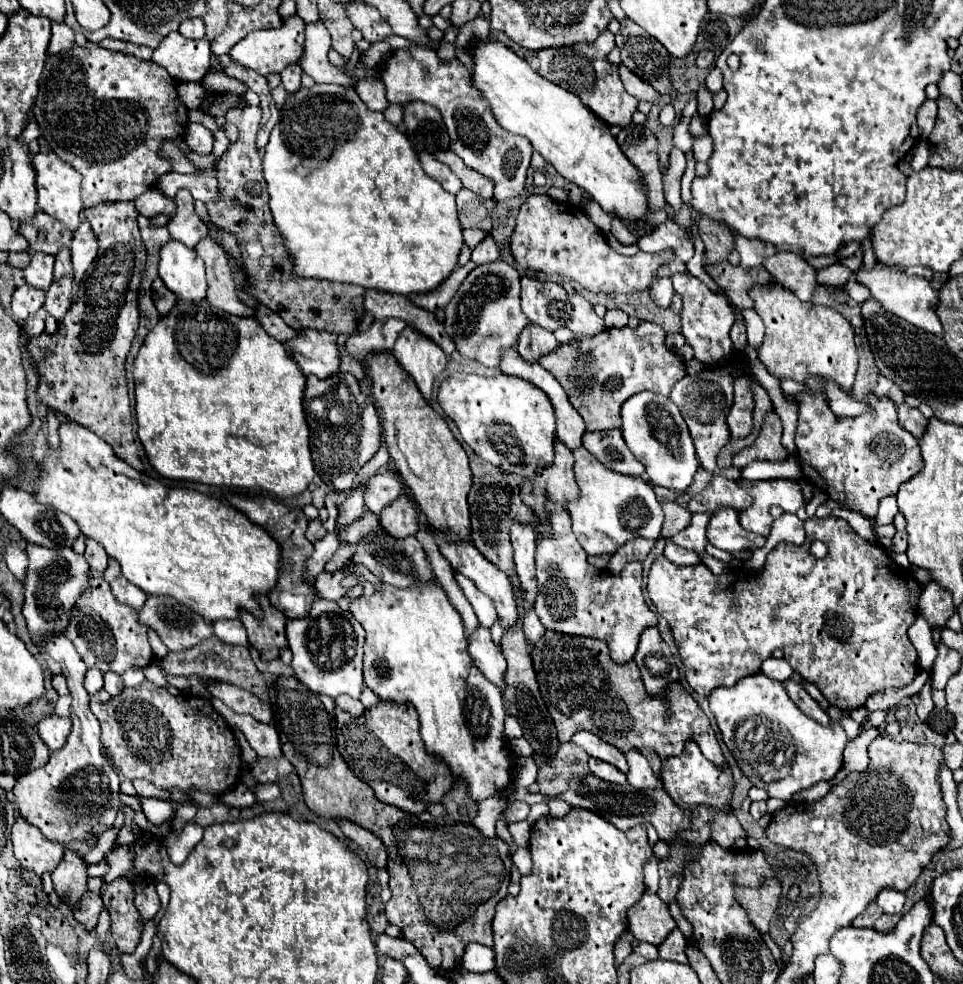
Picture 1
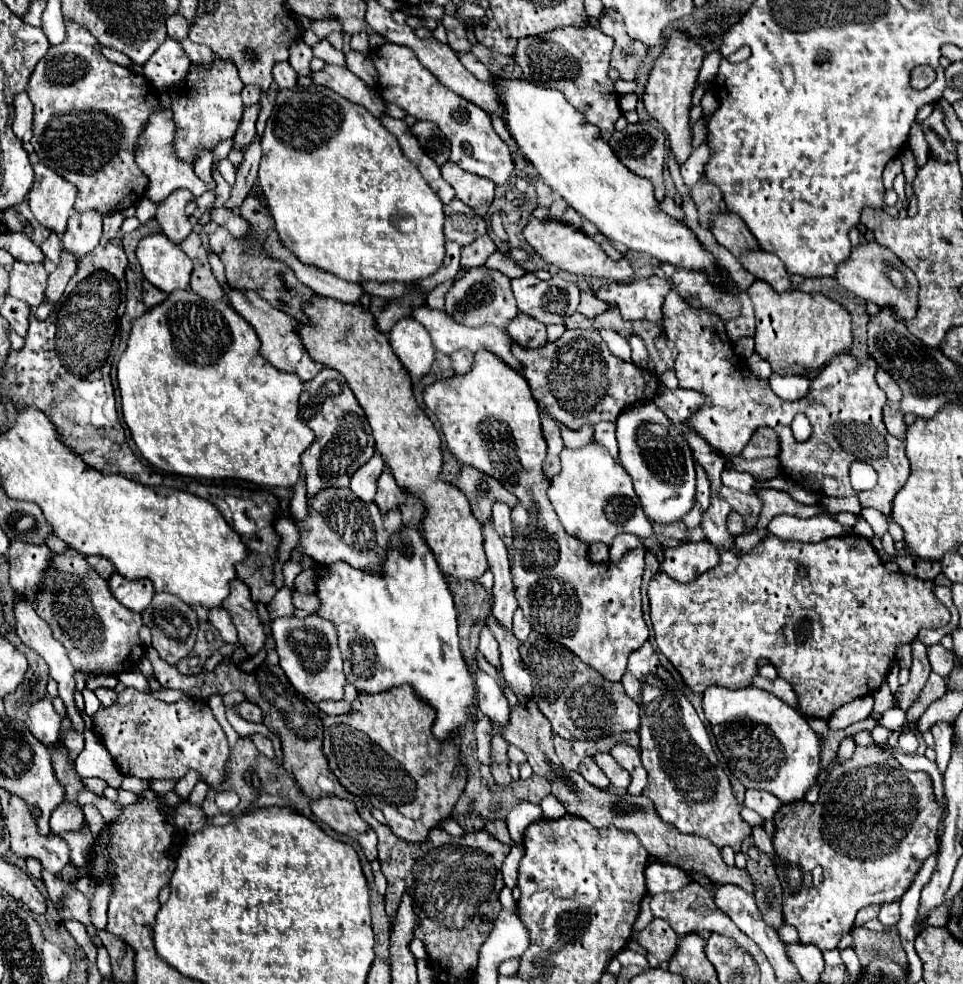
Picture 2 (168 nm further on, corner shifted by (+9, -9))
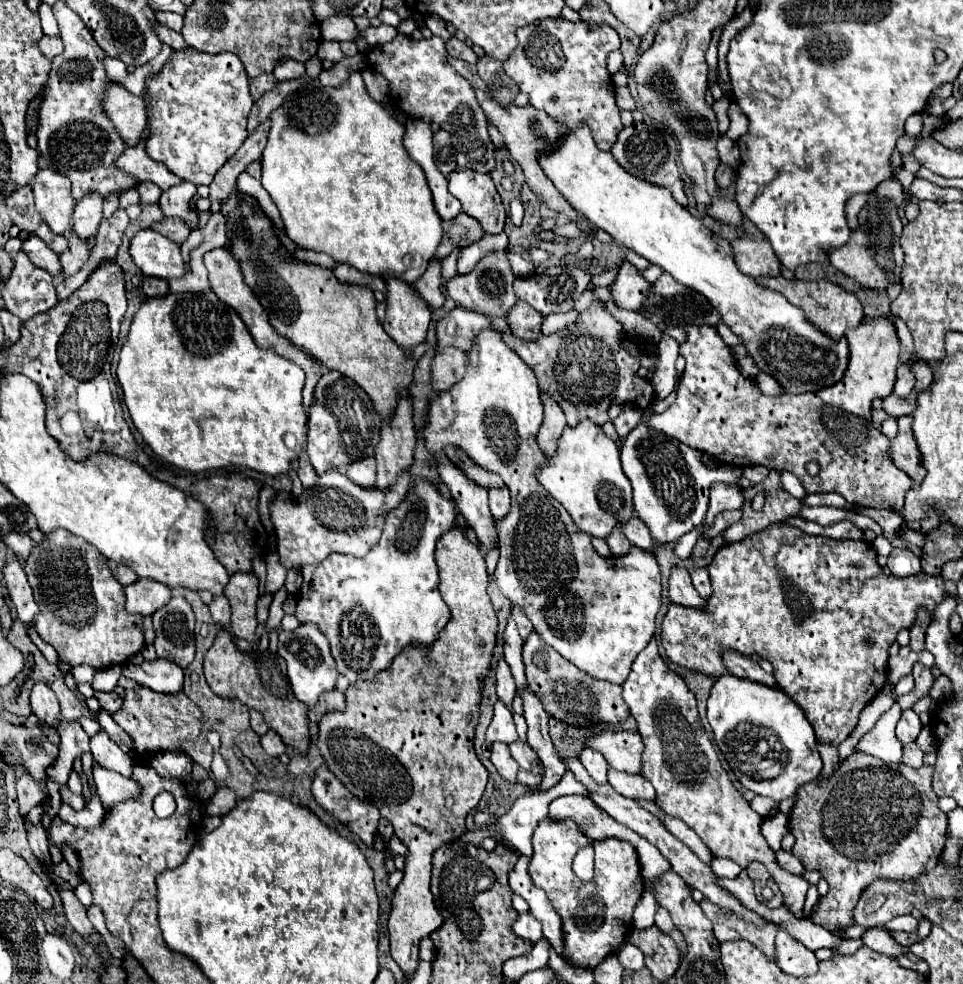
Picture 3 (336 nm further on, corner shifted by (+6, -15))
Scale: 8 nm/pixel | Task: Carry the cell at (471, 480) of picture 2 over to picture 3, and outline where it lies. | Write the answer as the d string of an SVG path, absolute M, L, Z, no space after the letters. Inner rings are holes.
M446 447L444 453L448 455L450 461L454 461L480 487L490 489L490 487L502 487L504 485L500 475L496 475L494 471L484 471L482 467L476 467L476 463L472 463L472 459L468 459L468 455L464 455L464 451L460 451L460 447Z

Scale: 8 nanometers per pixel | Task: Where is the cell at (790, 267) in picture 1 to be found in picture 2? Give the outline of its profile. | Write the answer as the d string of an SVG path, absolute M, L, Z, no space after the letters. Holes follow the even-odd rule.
M763 249L749 251L741 259L741 265L755 277L765 283L769 283L775 291L791 291L795 289L791 275L787 273L785 265L781 265L781 259L773 253L765 253Z

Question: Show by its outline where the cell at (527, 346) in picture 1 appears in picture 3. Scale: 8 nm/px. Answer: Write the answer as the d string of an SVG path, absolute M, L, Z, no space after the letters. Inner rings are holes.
M518 301L516 307L512 307L512 311L508 311L510 329L520 339L536 339L542 329L542 319L544 317L536 309L522 301Z

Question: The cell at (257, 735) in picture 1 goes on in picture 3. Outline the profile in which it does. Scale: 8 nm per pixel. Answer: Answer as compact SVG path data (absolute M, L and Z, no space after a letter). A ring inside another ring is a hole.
M270 729L266 735L260 737L260 743L262 743L264 751L266 751L268 755L272 755L272 757L280 757L280 755L286 751L286 745L284 745L282 737L280 737L276 731L272 731L272 729Z

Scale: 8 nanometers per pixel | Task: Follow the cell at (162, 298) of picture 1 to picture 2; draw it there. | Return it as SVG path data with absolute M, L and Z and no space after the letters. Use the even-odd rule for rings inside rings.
M147 281L143 283L143 303L145 303L147 309L163 303L165 299L167 297L165 297L165 293L161 293L161 289L153 289L153 285L149 285Z

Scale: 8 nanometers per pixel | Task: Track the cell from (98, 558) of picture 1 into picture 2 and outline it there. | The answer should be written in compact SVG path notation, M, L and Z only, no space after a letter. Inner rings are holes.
M93 555L93 557L85 557L85 561L89 563L89 567L93 567L103 579L109 579L109 575L113 573L113 565L101 557L101 555Z

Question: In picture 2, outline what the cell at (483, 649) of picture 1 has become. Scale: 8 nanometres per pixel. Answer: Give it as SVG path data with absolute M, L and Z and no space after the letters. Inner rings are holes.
M475 669L475 685L477 685L477 701L483 715L487 715L495 723L495 733L507 723L509 719L509 703L499 687L499 683L483 673L481 669Z

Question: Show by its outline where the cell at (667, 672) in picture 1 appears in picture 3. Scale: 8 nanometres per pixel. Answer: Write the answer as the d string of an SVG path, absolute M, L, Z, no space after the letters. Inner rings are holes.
M652 637L646 649L642 649L636 657L624 683L624 701L638 721L638 731L644 739L640 775L654 785L656 805L670 817L678 817L692 827L714 857L730 857L742 869L746 869L752 861L760 861L780 887L784 895L784 907L802 919L804 899L810 883L804 877L796 877L778 867L774 851L760 833L764 817L752 811L748 801L734 789L708 735L704 733L700 715L696 711L696 697L684 685L680 675L672 671L660 657L656 637Z

